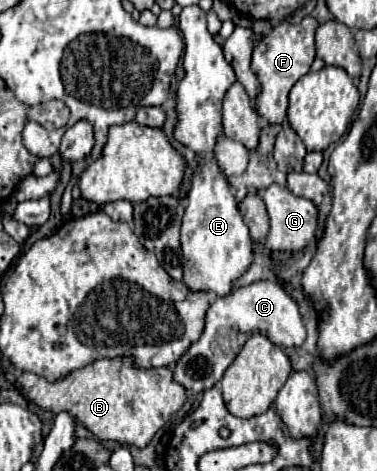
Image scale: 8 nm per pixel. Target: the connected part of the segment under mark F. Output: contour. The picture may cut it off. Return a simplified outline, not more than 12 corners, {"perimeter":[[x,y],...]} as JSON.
{"perimeter":[[282,21],[252,53],[256,111],[282,123],[314,61],[318,21]]}

